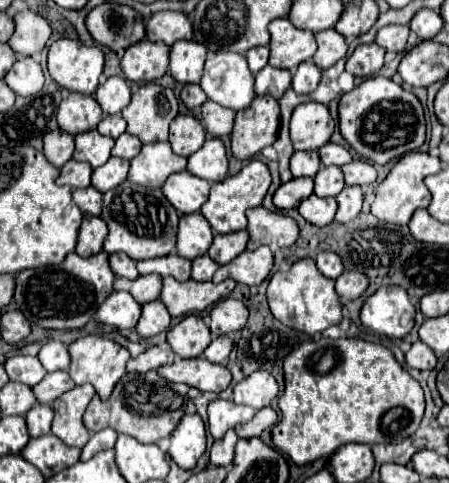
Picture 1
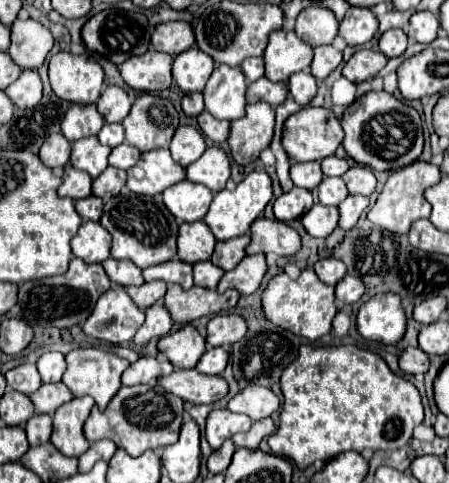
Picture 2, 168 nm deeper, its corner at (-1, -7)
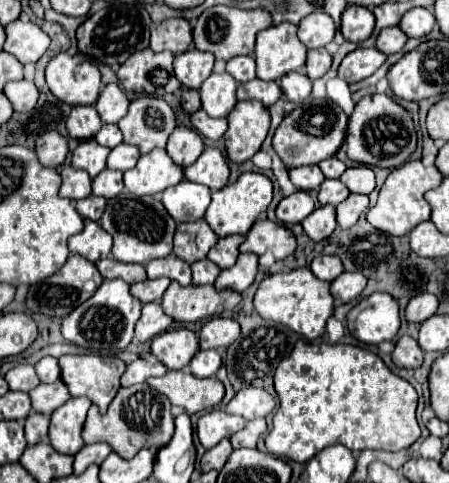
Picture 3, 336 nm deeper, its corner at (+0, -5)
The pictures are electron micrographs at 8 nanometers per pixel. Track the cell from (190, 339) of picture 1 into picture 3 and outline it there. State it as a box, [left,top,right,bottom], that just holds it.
[152,329,199,369]

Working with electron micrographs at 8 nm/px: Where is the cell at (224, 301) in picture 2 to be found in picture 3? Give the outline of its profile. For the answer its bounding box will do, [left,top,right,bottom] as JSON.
[162,281,240,323]

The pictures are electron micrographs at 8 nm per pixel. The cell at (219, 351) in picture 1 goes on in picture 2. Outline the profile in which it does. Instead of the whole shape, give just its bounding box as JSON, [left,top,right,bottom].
[195,347,229,375]

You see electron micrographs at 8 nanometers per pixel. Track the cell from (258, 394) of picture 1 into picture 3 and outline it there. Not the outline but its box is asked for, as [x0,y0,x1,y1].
[226,387,276,419]

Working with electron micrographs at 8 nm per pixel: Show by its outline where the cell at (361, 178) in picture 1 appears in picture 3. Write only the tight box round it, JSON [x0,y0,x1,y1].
[340,165,374,195]

